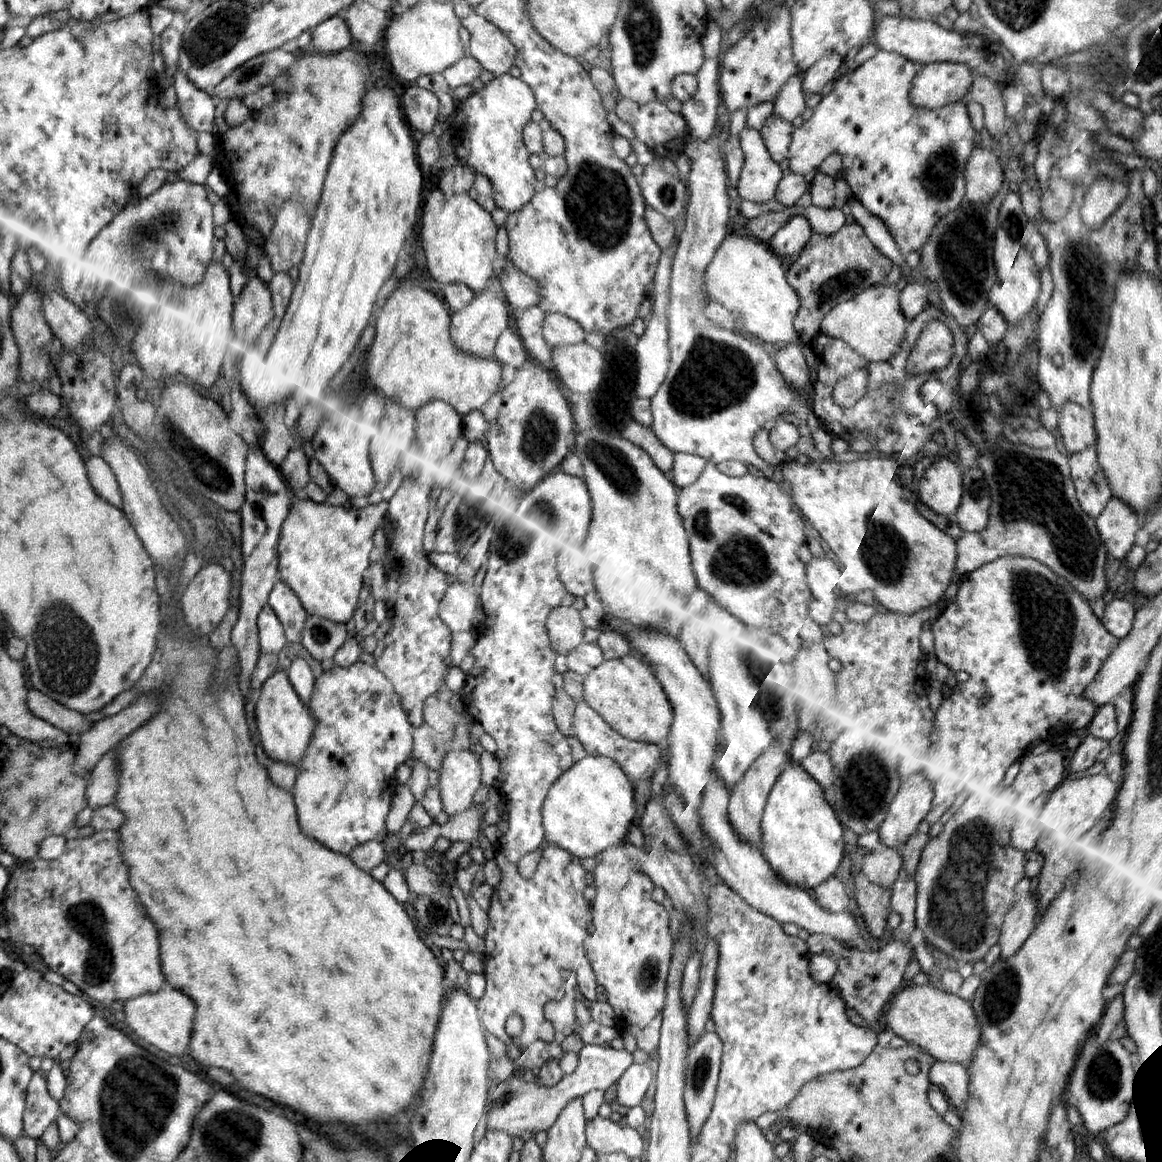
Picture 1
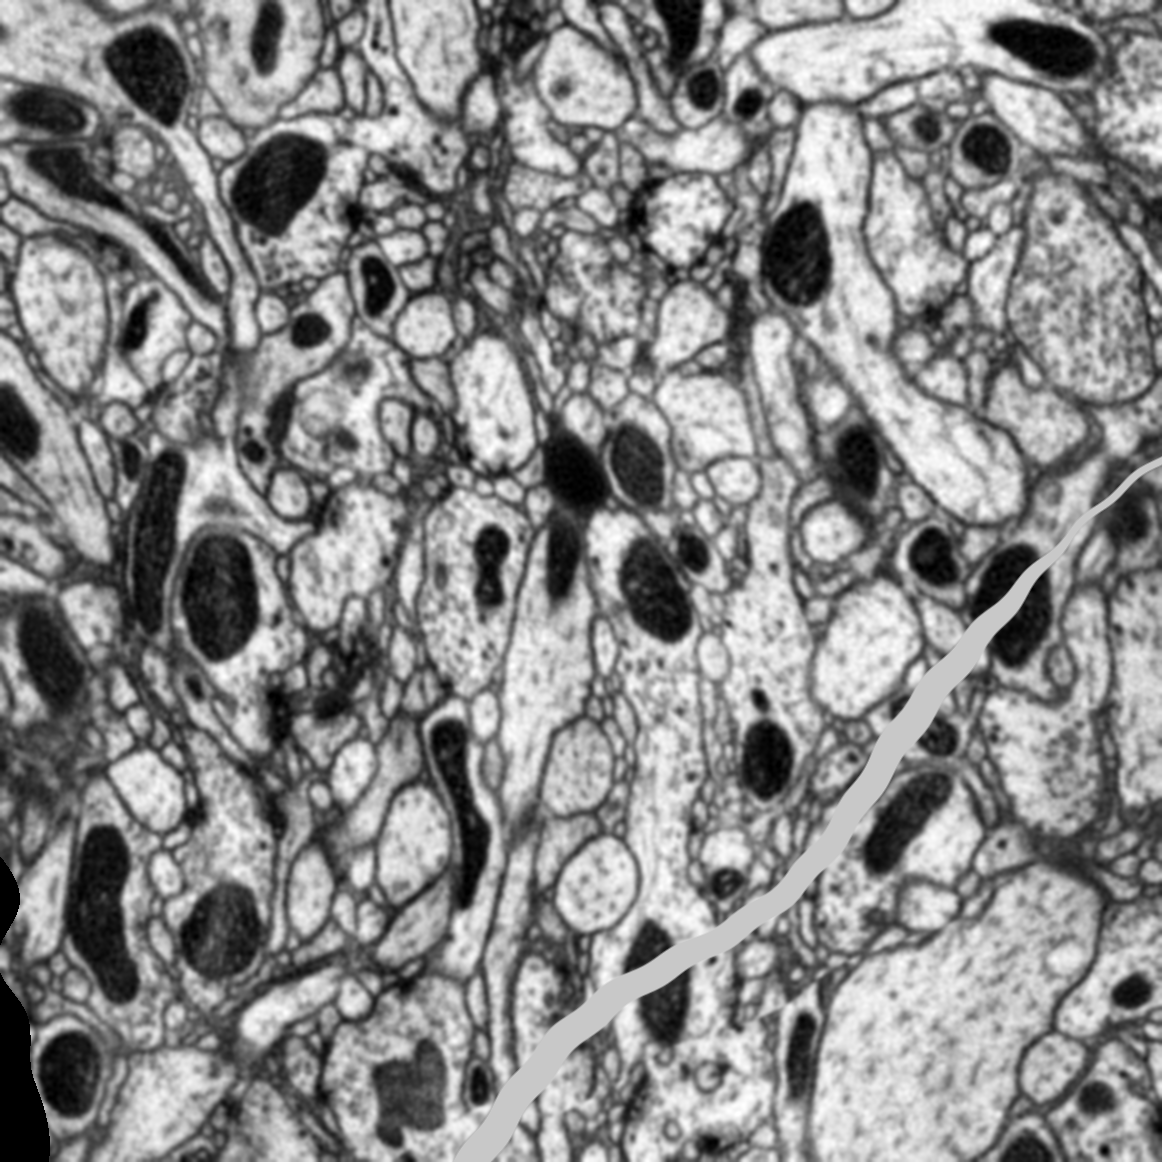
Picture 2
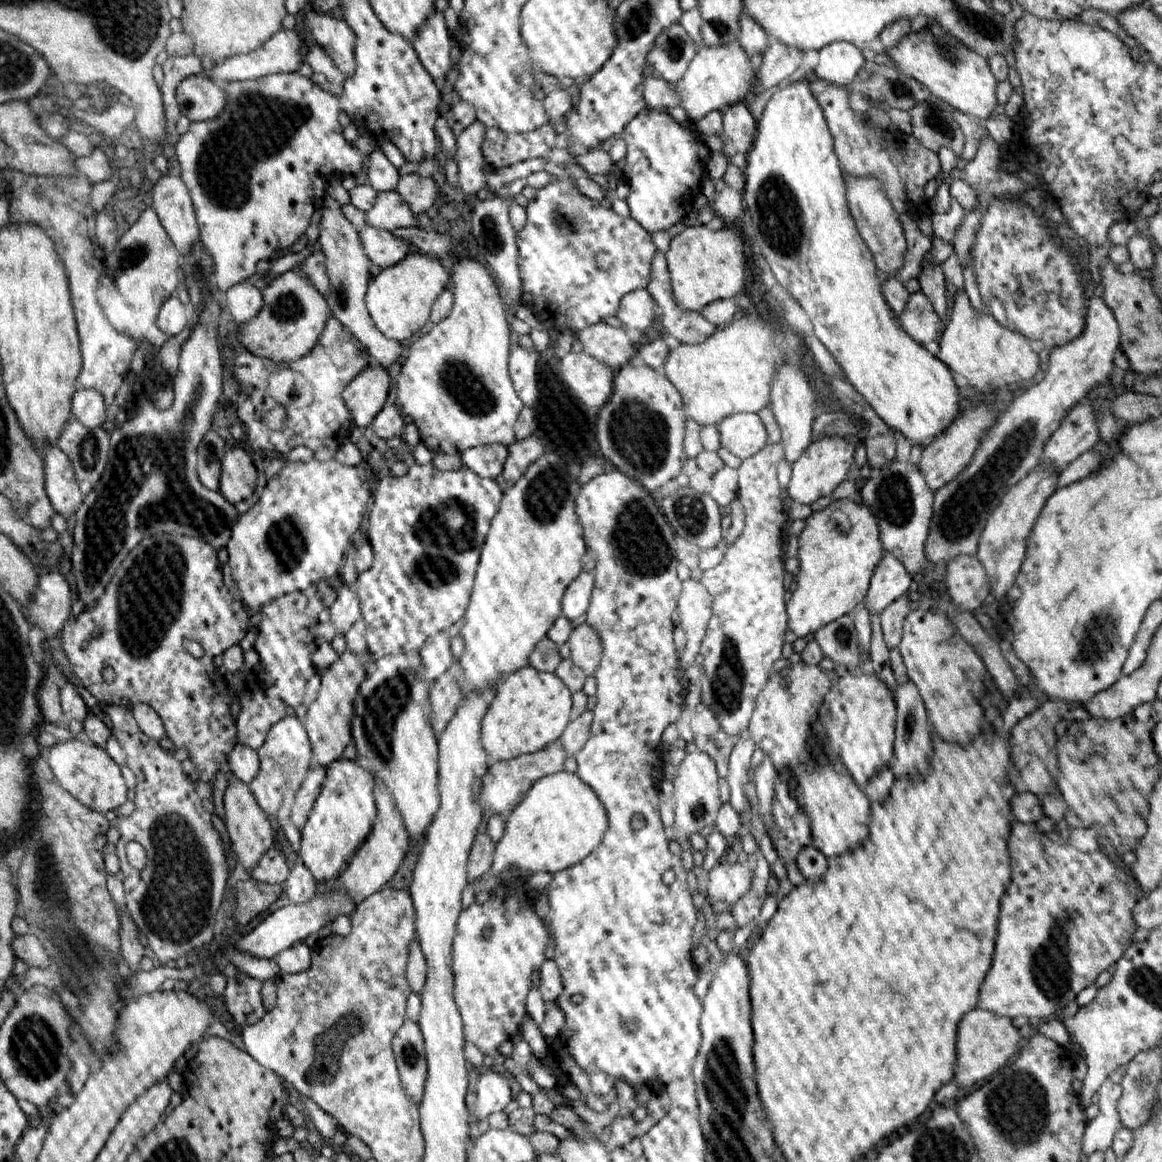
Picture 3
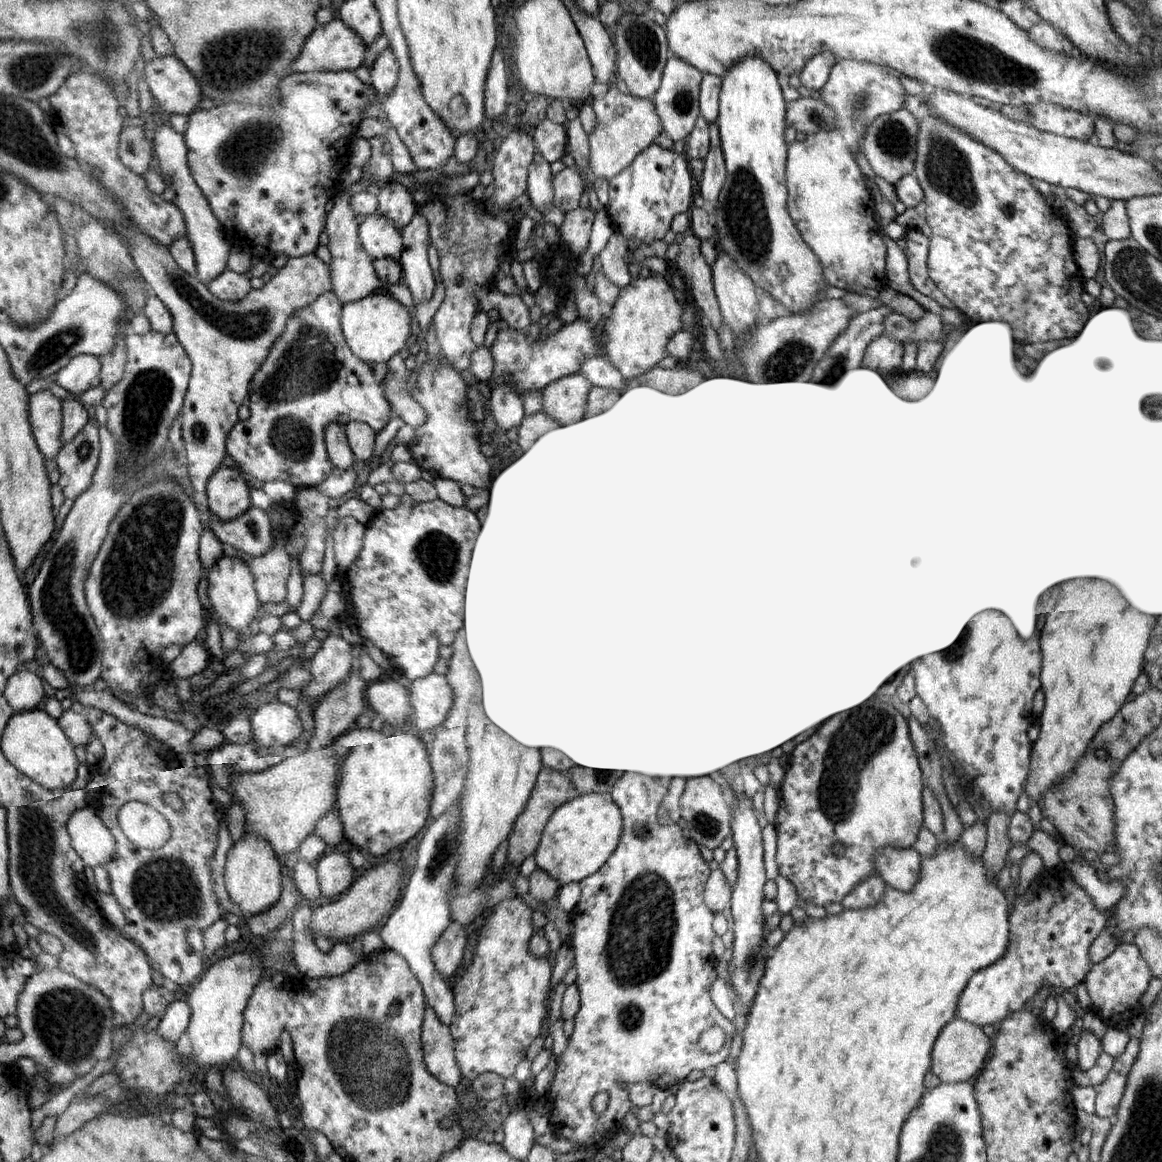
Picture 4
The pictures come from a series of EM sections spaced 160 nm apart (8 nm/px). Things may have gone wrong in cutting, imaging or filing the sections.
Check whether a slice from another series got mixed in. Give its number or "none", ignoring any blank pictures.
none

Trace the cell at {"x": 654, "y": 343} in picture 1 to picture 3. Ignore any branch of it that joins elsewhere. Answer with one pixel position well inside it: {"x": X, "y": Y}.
{"x": 522, "y": 368}

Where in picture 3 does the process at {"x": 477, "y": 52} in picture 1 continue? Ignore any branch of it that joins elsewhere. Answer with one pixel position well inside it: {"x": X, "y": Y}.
{"x": 674, "y": 52}

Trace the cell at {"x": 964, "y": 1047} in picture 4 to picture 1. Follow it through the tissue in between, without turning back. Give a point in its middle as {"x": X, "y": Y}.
{"x": 160, "y": 1017}

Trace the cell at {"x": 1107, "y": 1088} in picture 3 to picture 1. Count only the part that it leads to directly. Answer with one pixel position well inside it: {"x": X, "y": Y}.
{"x": 40, "y": 1110}

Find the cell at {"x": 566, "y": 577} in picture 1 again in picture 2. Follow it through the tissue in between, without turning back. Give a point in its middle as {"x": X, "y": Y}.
{"x": 604, "y": 642}

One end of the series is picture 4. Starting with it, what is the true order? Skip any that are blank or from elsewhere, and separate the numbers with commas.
4, 2, 3, 1

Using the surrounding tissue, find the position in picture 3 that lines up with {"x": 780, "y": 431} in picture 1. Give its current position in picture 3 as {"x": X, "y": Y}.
{"x": 390, "y": 427}

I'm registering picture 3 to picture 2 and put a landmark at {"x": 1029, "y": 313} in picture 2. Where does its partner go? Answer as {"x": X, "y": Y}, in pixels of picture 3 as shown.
{"x": 981, "y": 269}

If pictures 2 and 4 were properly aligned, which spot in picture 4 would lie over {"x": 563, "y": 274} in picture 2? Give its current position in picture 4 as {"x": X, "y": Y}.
{"x": 535, "y": 263}

